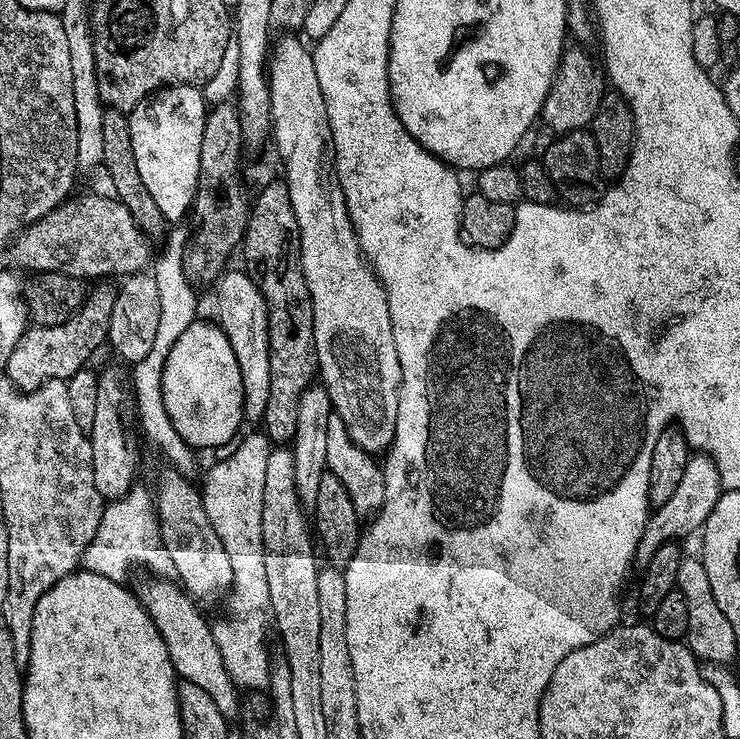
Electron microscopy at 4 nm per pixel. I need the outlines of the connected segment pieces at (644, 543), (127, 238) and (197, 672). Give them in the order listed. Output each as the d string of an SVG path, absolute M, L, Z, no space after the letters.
M707 454L689 455L686 471L682 473L674 494L670 494L670 498L666 498L664 505L655 509L647 517L644 533L640 535L636 547L635 567L644 569L650 562L650 558L654 558L658 546L679 541L681 539L679 536L688 536L691 532L699 533L703 529L706 518L710 518L710 510L714 510L714 502L718 502L721 491L718 466L712 461L712 457Z
M107 195L69 199L24 229L7 249L8 260L12 263L9 265L16 270L33 268L36 274L61 272L85 282L97 278L116 278L112 276L127 278L145 271L153 259L152 248L148 245L151 244L149 237L145 236L138 222L134 222L127 206L115 195Z
M148 579L152 580L138 588L140 605L148 611L154 626L158 626L158 634L162 634L162 642L166 642L166 650L177 677L194 682L194 686L206 690L206 694L214 698L214 706L218 706L224 716L235 717L235 712L242 708L242 692L230 678L226 662L222 662L222 650L218 650L218 642L214 642L210 620L200 613L201 605L171 579Z

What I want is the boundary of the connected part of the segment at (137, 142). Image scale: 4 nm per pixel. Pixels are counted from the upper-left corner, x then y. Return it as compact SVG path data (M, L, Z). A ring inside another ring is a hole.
M174 84L160 89L147 96L136 108L133 108L130 122L130 142L134 146L134 162L138 162L138 174L142 174L142 182L154 202L158 202L158 210L162 210L165 221L180 220L189 215L193 202L196 201L196 187L200 173L200 151L202 150L202 130L206 115L206 103L199 87L191 84Z

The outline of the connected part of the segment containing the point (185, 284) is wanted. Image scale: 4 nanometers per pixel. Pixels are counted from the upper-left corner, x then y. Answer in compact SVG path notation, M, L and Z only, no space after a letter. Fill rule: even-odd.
M178 243L172 244L155 261L154 275L158 282L158 334L154 334L154 346L150 346L146 358L138 362L130 372L130 388L136 391L136 412L140 415L140 424L148 431L149 440L160 447L160 452L169 460L169 465L184 466L194 456L193 449L189 448L185 440L174 430L170 418L166 414L166 406L162 402L160 383L162 370L166 366L166 358L170 358L170 350L178 338L189 335L192 323L196 320L196 292L197 289L189 282L184 273L184 249Z

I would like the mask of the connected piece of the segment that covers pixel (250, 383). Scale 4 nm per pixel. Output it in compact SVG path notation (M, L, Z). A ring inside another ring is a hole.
M225 271L215 285L216 312L220 329L230 342L230 350L234 350L234 358L238 358L238 370L242 374L242 390L244 391L244 419L259 421L266 414L266 402L270 402L270 350L268 349L268 311L266 302L260 293L259 283L249 276L247 271Z

